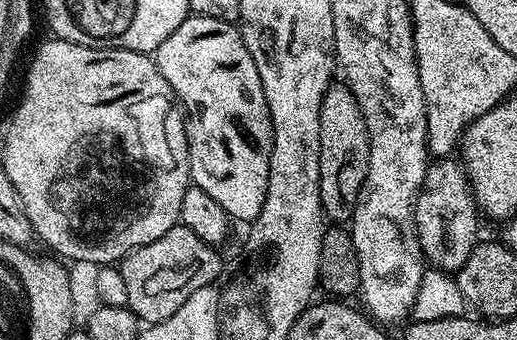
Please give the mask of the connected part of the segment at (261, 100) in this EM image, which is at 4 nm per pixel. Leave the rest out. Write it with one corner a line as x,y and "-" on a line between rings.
187,16
180,28
158,46
156,61
158,71
174,89
174,97
184,111
191,183
208,192
208,196
212,196
231,219
239,218
243,224
253,222
264,208
268,192
274,129
264,88
260,84
260,72
256,72
256,64
244,44
241,29
233,22

